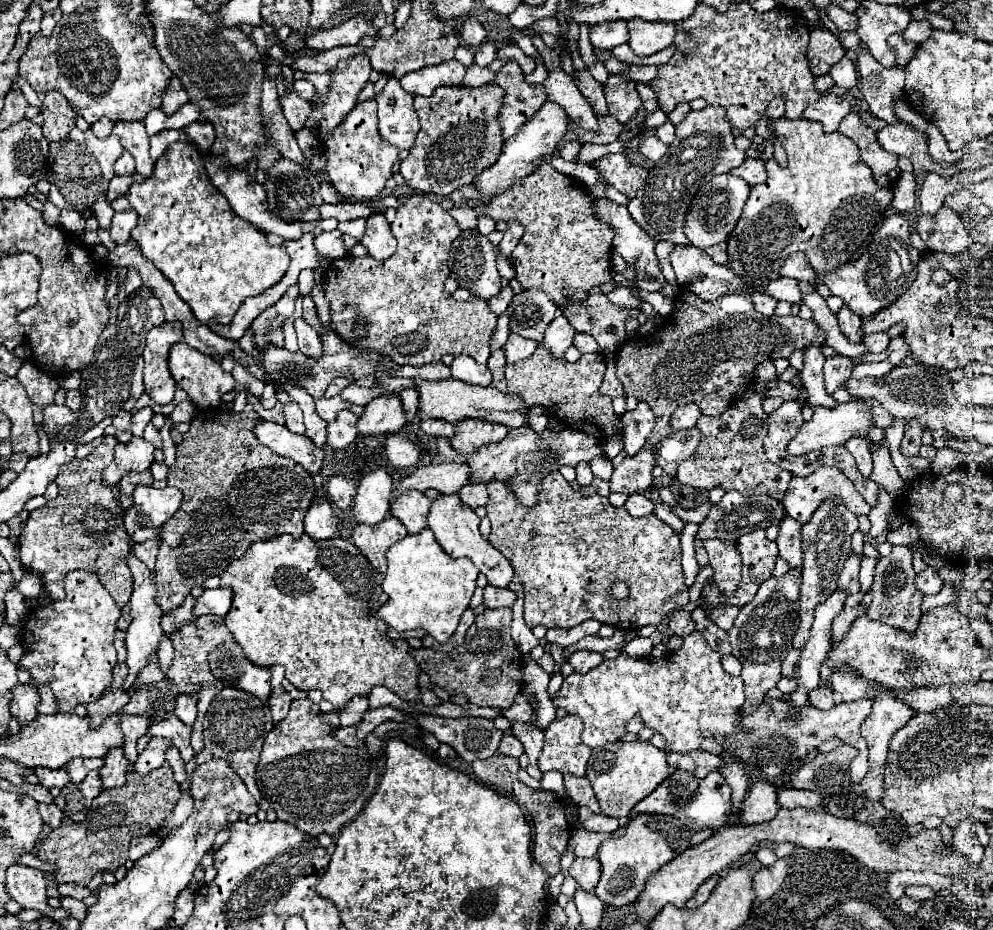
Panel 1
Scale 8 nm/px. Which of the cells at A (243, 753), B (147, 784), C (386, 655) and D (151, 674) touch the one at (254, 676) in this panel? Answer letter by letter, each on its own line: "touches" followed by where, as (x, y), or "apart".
A: touches (247, 691)
B: apart
C: touches (246, 656)
D: apart

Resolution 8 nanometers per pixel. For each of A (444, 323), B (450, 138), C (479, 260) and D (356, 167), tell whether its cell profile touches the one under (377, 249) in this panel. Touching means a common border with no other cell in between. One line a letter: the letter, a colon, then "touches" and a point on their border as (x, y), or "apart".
A: touches (392, 253)
B: apart
C: apart
D: apart

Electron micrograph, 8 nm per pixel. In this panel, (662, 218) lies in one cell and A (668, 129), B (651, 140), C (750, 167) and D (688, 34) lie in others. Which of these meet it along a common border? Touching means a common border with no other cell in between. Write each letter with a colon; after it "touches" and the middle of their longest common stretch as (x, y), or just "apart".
A: touches (674, 136)
B: touches (662, 155)
C: touches (738, 166)
D: touches (727, 115)

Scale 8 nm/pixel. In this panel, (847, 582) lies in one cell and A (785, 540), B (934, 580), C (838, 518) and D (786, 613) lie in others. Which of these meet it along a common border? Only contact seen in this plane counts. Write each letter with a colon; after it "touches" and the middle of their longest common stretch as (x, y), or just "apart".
A: apart
B: apart
C: touches (841, 570)
D: apart

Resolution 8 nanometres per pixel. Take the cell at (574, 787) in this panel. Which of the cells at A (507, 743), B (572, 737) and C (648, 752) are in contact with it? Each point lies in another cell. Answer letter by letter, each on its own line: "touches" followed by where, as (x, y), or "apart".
A: apart
B: touches (574, 775)
C: touches (594, 792)

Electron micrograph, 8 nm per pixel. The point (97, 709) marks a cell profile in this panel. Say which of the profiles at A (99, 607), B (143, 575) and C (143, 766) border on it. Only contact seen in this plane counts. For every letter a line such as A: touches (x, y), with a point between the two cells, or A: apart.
A: touches (107, 688)
B: touches (126, 677)
C: apart

